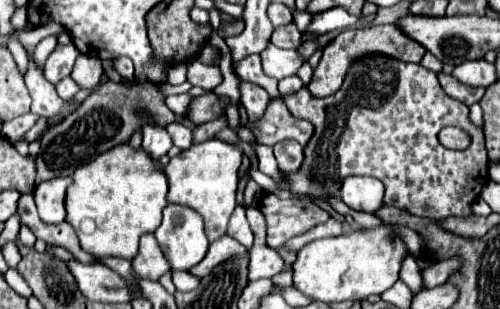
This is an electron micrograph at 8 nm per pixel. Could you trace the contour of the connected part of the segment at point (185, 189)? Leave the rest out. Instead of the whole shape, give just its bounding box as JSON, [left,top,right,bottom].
[163,142,243,242]

